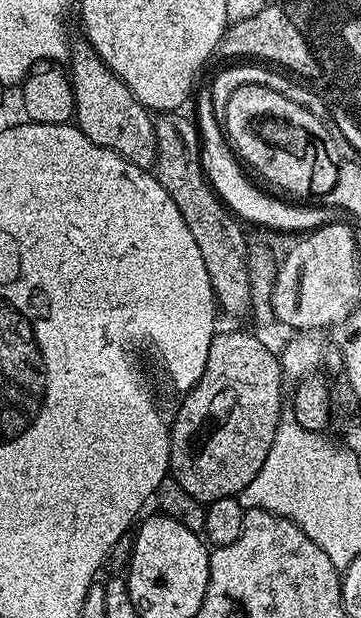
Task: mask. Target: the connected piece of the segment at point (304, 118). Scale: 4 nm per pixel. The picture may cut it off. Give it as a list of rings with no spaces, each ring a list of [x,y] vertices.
[[[247,85],[238,88],[228,100],[224,129],[237,157],[284,193],[306,198],[309,194],[328,196],[332,192],[340,165],[335,135],[323,119],[300,104],[266,87]]]

